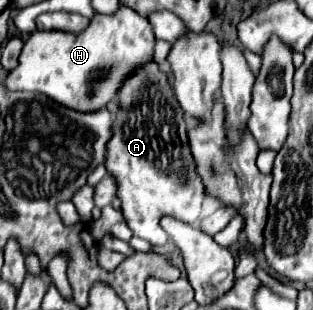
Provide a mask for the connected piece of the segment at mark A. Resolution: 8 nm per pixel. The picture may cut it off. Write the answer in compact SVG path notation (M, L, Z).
M148 62L144 68L134 72L120 88L118 100L122 104L122 112L118 114L114 134L108 142L106 168L118 180L118 198L122 200L122 212L134 236L148 240L152 246L162 246L166 242L166 234L160 226L160 218L172 216L184 224L194 224L200 216L202 202L206 198L204 182L196 172L196 164L188 146L184 114L174 98L168 74L160 70L156 62Z

